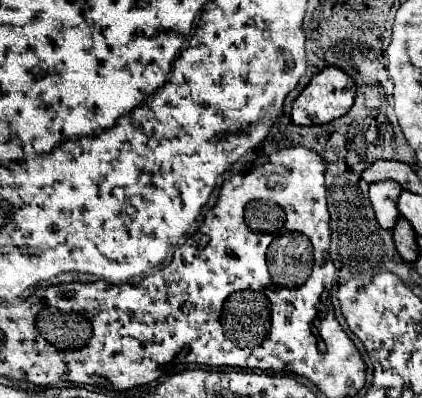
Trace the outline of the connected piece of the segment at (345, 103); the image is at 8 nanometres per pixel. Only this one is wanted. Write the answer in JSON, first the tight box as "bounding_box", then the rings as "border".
{"bounding_box":[291,65,357,125],"border":[[[329,65],[321,73],[317,73],[311,79],[311,83],[301,91],[301,95],[293,101],[291,119],[295,125],[323,125],[333,119],[339,119],[343,117],[343,113],[347,113],[353,107],[355,91],[357,91],[355,81],[345,71]]]}

